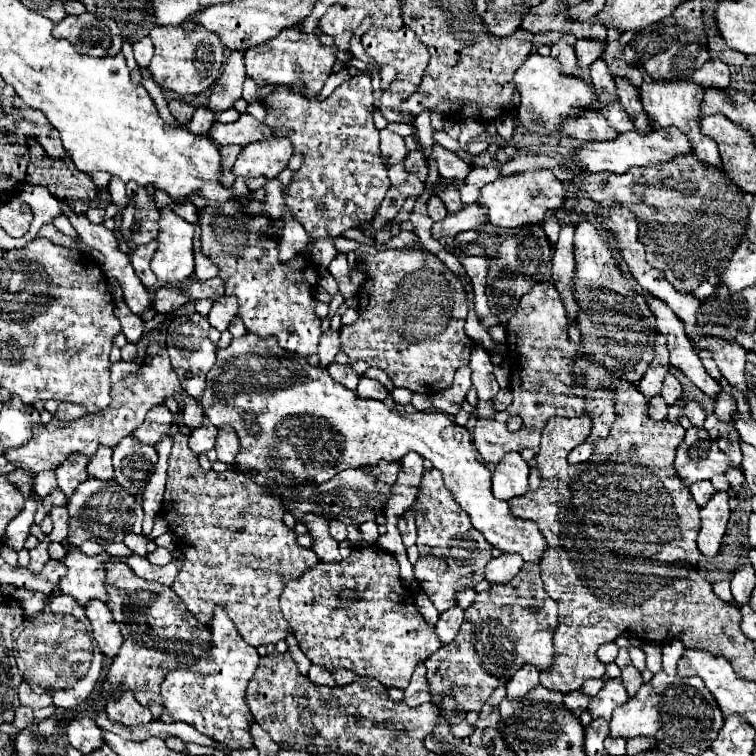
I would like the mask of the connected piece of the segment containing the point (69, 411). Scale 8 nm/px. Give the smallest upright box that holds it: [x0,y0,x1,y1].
[53,404,83,420]

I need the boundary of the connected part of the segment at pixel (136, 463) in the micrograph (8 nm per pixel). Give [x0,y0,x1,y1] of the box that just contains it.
[113,436,155,494]

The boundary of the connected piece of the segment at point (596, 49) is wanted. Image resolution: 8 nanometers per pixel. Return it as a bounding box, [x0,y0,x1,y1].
[575,38,605,68]

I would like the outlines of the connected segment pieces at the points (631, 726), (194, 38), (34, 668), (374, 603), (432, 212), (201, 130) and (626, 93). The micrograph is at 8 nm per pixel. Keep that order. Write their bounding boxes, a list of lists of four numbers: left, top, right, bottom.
[[611,670,721,750],[149,26,225,96],[15,594,104,708],[281,546,441,688],[427,194,447,222],[189,106,215,134],[615,78,651,130]]

